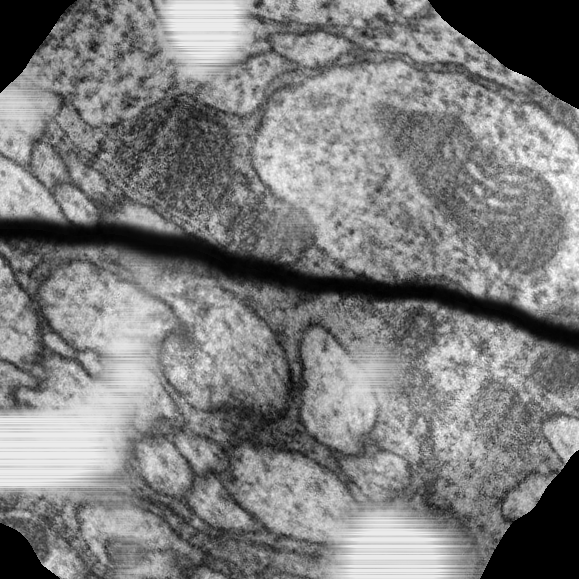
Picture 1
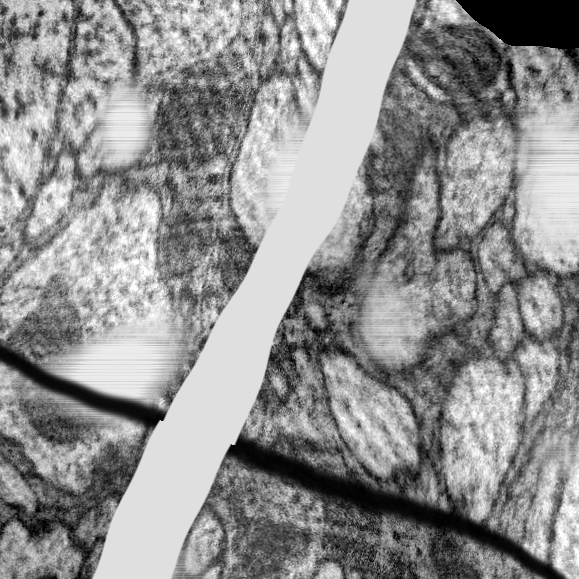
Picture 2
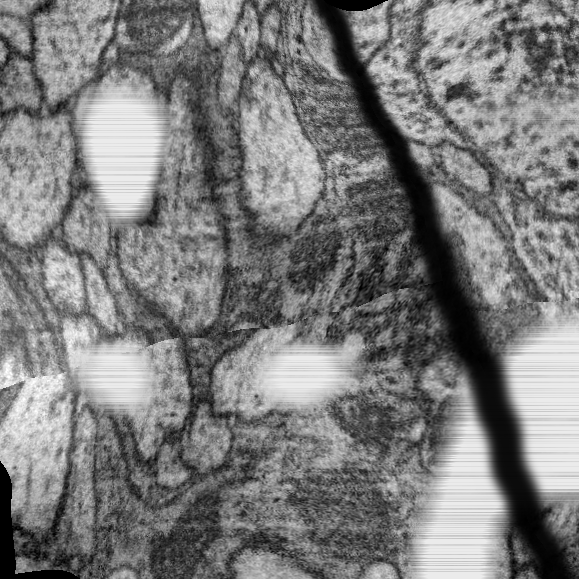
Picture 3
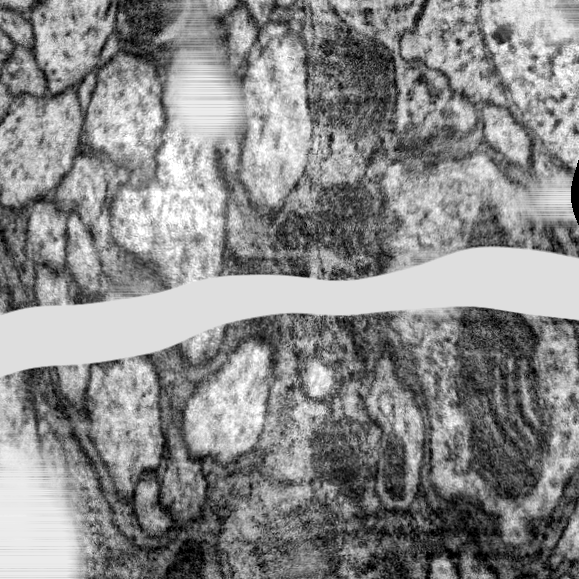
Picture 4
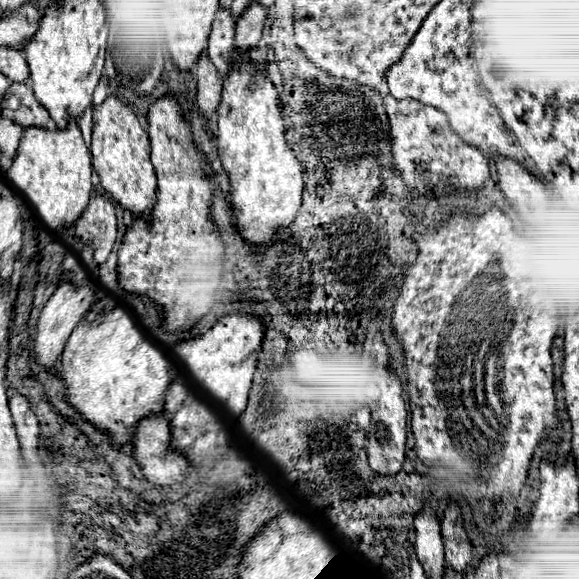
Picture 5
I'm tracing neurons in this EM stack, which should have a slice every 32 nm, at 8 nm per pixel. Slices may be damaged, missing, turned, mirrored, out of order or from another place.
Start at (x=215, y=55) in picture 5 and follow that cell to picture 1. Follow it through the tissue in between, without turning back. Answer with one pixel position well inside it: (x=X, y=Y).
(x=76, y=206)

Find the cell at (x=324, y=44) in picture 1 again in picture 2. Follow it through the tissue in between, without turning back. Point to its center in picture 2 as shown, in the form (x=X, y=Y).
(x=52, y=204)

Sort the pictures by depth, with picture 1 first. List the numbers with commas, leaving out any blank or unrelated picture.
1, 2, 3, 4, 5

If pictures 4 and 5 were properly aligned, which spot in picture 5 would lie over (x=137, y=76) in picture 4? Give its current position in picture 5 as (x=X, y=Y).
(x=126, y=128)

